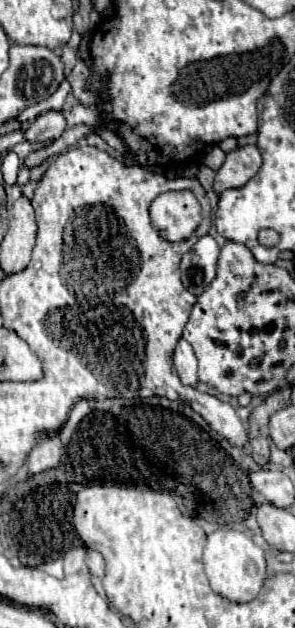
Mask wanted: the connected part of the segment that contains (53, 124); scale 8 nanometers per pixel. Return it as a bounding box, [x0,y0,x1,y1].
[24,111,66,143]

